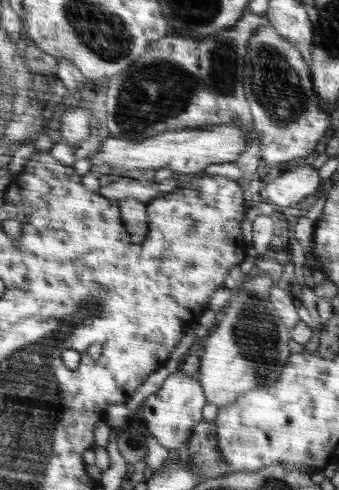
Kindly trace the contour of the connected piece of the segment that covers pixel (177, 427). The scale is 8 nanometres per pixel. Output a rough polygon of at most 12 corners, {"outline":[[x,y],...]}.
{"outline":[[198,372],[169,374],[139,412],[174,456],[205,420]]}

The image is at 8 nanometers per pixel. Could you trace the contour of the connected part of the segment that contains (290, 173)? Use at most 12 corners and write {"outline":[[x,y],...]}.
{"outline":[[293,165],[262,191],[280,209],[296,206],[320,184],[314,166]]}

